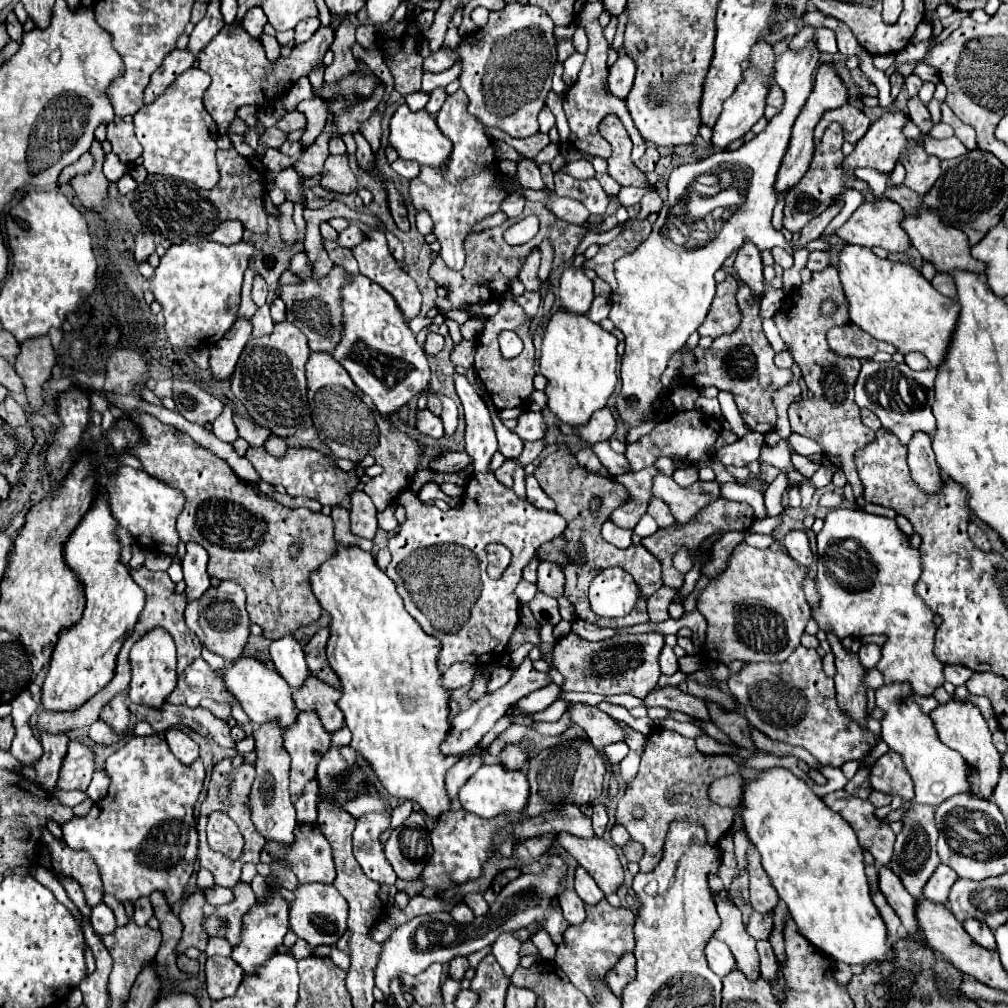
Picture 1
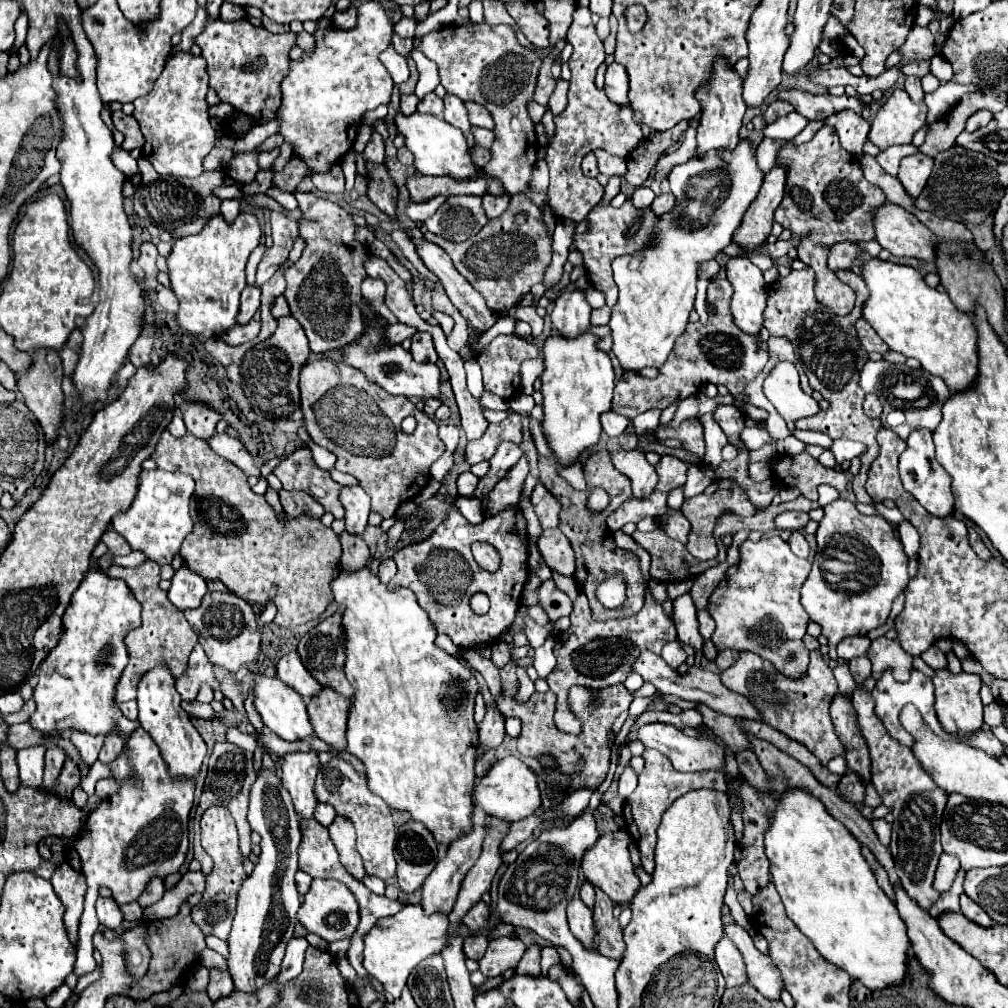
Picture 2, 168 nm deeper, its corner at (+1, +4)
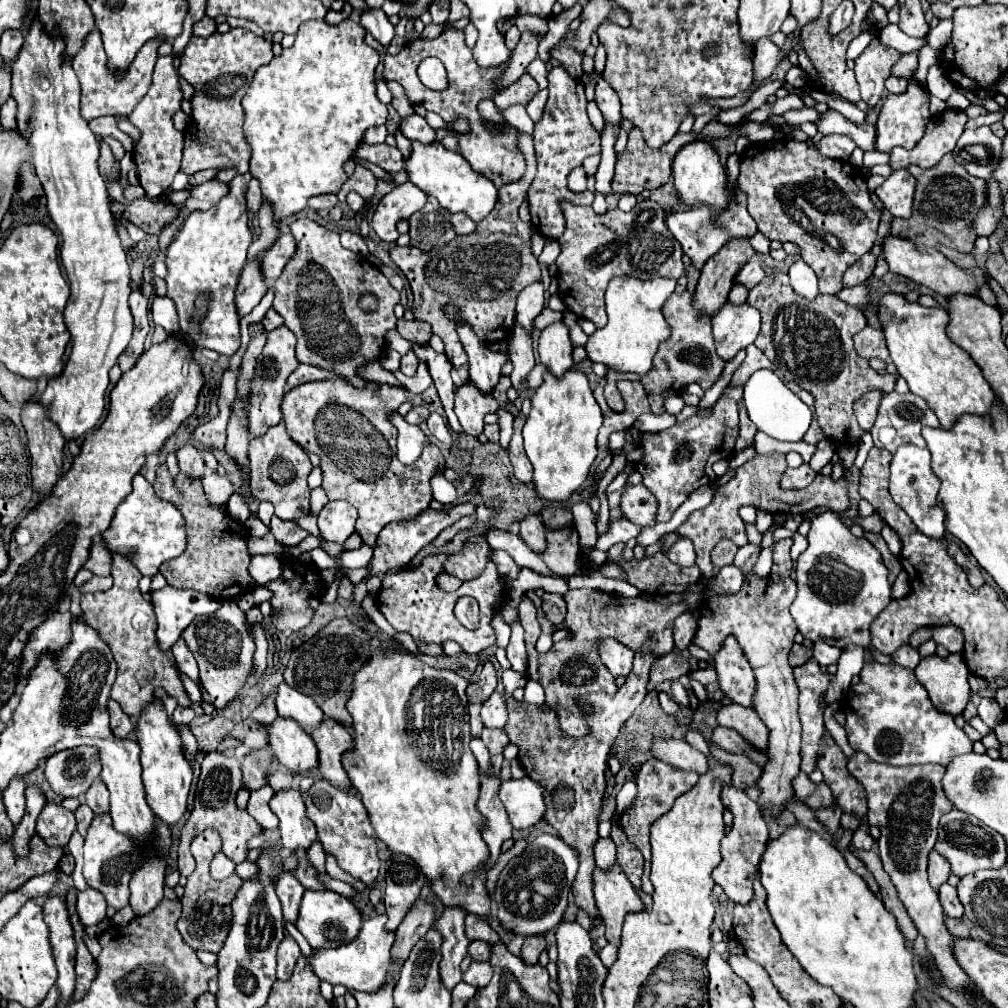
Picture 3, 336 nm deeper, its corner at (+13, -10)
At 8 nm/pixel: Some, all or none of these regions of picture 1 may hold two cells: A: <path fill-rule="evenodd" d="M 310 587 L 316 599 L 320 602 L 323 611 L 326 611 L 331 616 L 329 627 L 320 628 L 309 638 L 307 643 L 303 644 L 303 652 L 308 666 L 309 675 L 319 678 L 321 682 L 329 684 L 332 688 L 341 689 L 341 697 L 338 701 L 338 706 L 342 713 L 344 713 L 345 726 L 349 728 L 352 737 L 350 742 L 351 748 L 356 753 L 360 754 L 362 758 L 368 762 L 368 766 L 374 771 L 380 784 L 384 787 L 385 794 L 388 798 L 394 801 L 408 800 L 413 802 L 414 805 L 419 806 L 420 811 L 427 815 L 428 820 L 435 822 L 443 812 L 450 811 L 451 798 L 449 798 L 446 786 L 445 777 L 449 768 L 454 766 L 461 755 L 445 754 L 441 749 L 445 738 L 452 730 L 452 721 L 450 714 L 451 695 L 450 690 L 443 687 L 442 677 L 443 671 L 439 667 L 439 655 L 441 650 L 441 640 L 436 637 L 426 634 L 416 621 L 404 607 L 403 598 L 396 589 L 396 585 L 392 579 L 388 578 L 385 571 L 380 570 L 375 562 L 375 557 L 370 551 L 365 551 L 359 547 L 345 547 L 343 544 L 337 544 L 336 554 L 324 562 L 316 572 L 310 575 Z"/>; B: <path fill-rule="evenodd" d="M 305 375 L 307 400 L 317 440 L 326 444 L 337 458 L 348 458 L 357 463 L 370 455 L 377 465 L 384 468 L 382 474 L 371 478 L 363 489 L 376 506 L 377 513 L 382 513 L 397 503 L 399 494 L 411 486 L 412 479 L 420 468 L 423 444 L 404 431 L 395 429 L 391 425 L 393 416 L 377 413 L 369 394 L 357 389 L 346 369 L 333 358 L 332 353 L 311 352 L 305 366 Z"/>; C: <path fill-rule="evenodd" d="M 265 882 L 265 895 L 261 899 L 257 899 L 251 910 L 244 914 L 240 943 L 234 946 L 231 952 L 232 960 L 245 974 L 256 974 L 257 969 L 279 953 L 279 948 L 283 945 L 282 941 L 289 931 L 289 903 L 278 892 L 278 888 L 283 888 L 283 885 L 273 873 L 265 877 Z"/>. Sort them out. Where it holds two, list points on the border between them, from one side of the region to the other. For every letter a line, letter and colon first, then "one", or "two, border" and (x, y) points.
A: two, border (329, 627), (329, 635), (324, 652), (328, 665), (339, 680), (341, 688)
B: one
C: one

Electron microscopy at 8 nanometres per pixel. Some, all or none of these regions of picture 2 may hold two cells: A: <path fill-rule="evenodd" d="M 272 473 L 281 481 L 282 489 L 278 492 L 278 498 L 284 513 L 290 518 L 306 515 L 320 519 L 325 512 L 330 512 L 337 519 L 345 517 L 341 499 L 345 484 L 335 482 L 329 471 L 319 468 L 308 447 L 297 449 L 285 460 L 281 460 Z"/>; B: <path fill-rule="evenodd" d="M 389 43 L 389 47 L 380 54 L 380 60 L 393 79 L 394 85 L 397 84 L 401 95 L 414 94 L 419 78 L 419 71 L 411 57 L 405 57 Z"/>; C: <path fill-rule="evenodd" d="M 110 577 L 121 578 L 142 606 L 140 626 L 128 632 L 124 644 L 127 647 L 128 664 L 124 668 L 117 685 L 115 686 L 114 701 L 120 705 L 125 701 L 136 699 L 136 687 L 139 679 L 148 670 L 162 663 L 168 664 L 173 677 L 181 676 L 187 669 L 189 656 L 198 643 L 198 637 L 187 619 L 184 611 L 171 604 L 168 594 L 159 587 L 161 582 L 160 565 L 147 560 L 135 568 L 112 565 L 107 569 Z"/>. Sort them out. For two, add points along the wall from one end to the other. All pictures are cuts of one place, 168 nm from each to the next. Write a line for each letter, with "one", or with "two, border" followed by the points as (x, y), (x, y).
A: two, border (282, 489), (306, 491), (326, 511)
B: two, border (406, 58), (409, 71), (408, 78), (397, 84)
C: one

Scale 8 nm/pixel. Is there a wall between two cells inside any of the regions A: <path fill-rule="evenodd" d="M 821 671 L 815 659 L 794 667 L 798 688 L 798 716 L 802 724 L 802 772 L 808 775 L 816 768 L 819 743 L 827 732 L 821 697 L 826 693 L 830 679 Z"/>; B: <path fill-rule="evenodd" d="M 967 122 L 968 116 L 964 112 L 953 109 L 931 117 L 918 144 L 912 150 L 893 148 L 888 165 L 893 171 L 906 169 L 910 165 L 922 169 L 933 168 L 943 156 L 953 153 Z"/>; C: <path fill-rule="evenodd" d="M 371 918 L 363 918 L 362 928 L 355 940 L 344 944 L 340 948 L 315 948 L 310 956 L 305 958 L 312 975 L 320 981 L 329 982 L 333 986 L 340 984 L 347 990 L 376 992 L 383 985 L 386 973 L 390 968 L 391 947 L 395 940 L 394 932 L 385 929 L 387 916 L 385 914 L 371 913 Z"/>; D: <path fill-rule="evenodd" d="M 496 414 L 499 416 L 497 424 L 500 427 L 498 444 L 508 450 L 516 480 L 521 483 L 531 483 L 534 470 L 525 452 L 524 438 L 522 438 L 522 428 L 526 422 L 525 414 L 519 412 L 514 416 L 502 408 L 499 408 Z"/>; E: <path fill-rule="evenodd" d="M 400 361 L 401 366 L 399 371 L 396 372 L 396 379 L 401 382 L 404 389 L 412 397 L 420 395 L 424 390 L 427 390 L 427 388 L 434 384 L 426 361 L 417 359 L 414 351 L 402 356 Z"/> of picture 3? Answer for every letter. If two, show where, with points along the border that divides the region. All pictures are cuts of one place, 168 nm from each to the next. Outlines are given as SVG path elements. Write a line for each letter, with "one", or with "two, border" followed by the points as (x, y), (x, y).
A: one
B: one
C: one
D: two, border (514, 416), (512, 422), (513, 431), (507, 446), (508, 449)
E: two, border (419, 360), (416, 371), (412, 375), (407, 376), (399, 372)

